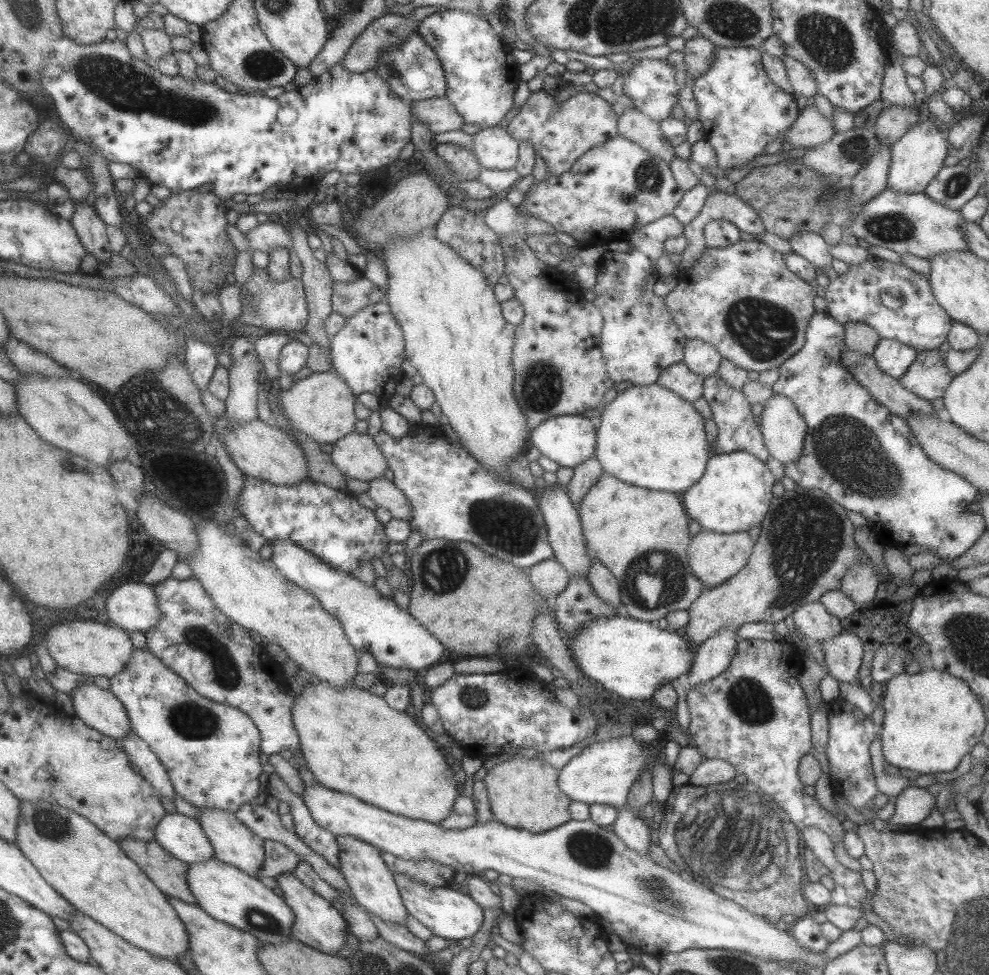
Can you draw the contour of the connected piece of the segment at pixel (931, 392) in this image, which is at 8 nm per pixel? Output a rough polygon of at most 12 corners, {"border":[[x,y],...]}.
{"border":[[919,351],[899,382],[916,396],[943,397],[955,374],[943,352]]}

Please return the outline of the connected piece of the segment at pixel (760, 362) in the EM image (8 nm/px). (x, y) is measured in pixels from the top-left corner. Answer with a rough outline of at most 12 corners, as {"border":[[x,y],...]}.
{"border":[[758,238],[706,248],[665,301],[689,340],[778,368],[815,288]]}

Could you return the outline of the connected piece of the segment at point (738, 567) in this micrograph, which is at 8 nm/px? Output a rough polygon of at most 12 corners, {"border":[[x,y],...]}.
{"border":[[701,530],[687,567],[706,590],[746,566],[756,540],[748,531]]}

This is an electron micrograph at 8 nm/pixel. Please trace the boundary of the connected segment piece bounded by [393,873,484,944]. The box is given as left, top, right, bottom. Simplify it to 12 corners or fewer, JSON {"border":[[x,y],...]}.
{"border":[[393,873],[405,910],[436,936],[468,943],[483,908],[451,886]]}

